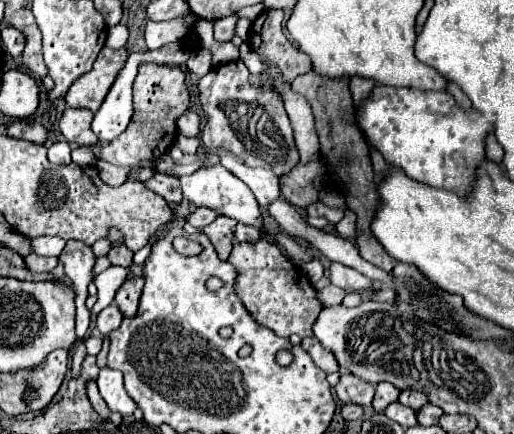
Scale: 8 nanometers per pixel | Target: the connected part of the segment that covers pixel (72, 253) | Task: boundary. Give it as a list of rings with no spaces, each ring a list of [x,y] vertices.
[[[67,242],[65,254],[59,258],[65,266],[65,274],[71,280],[73,292],[75,292],[75,306],[77,306],[77,342],[73,350],[73,378],[81,376],[81,364],[87,356],[85,350],[85,336],[89,328],[89,316],[91,312],[85,308],[87,300],[87,286],[93,282],[93,250],[91,246],[85,246],[83,242]]]

